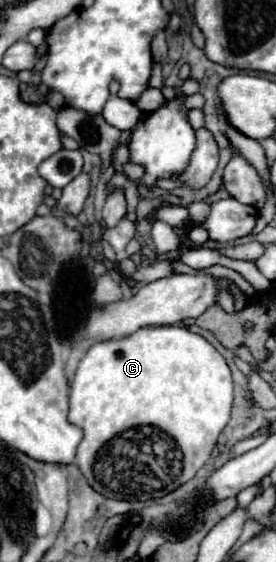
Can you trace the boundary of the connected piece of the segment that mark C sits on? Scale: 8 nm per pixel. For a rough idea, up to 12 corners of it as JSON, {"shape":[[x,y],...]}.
{"shape":[[183,325],[95,343],[71,381],[77,465],[149,501],[209,459],[233,403]]}

